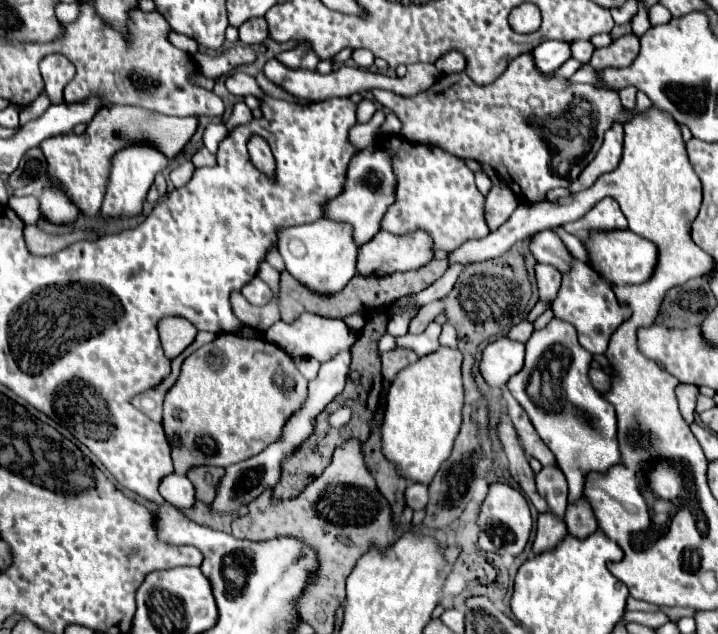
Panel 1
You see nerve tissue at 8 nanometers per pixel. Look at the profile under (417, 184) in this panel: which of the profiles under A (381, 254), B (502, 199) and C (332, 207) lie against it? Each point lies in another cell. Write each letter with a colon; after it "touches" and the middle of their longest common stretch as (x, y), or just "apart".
A: touches (411, 234)
B: touches (484, 214)
C: touches (395, 181)

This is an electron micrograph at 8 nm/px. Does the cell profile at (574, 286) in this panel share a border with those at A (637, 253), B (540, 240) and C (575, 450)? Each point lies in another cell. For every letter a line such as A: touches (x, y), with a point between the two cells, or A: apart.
A: touches (599, 276)
B: touches (569, 266)
C: touches (576, 334)

